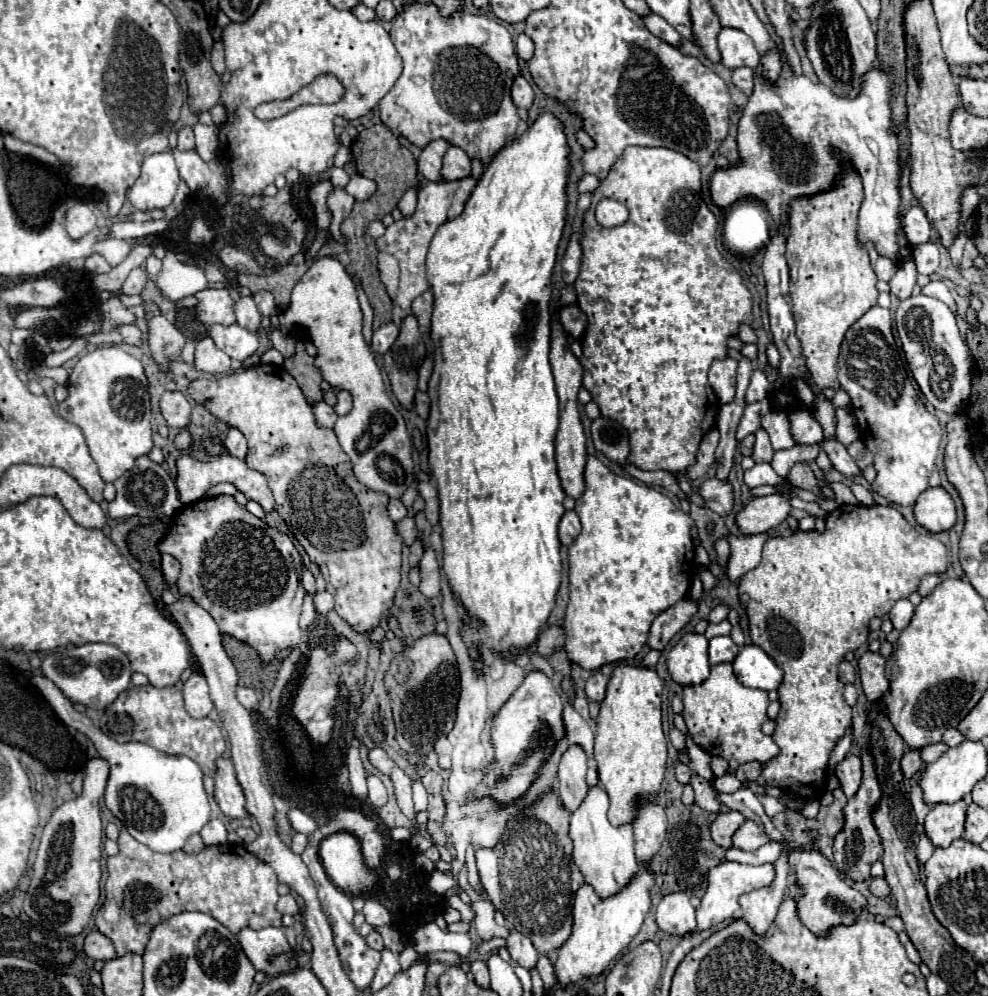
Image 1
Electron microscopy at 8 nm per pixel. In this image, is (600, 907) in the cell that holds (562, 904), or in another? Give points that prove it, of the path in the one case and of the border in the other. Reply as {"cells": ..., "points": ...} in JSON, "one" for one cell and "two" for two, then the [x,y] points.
{"cells":"two","points":[[555,954],[572,935],[574,896],[576,895],[576,890],[579,890],[580,886],[585,883]]}

